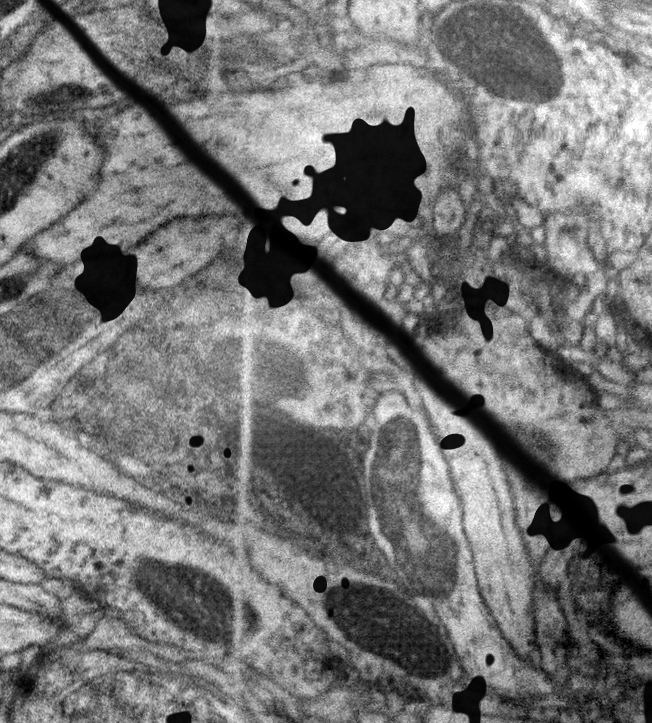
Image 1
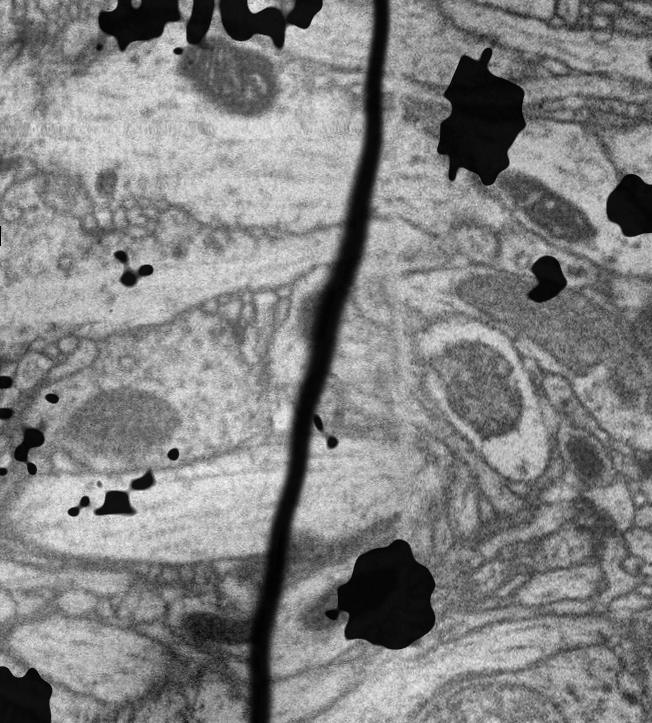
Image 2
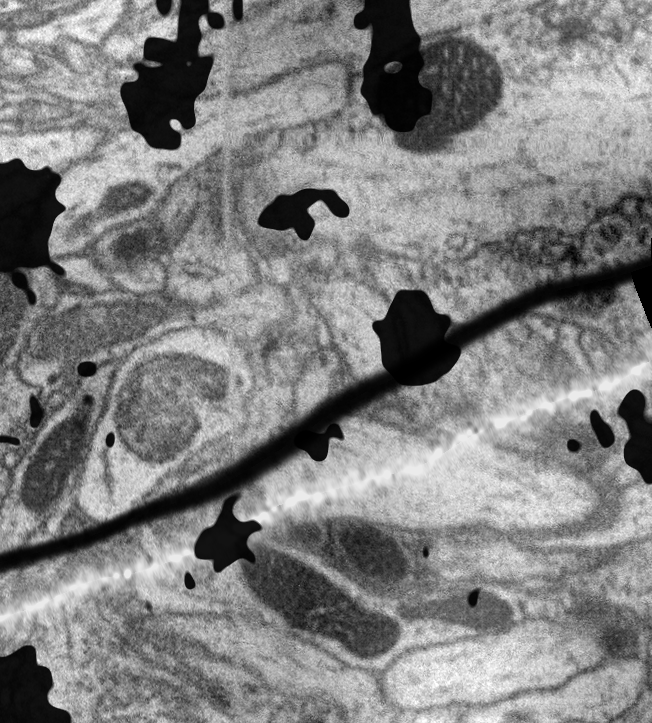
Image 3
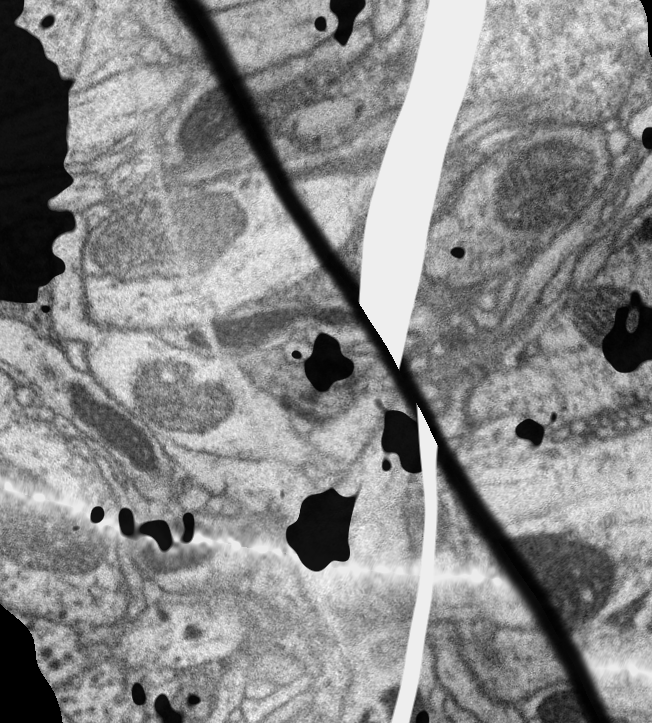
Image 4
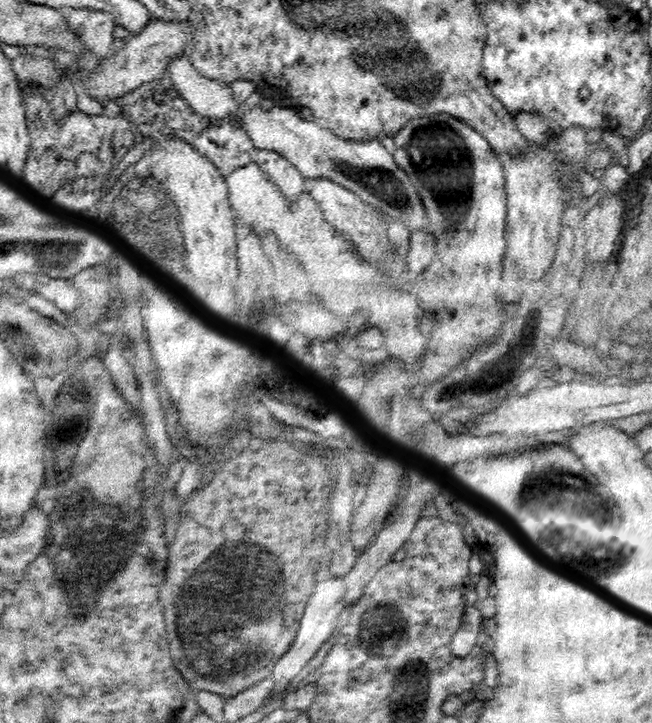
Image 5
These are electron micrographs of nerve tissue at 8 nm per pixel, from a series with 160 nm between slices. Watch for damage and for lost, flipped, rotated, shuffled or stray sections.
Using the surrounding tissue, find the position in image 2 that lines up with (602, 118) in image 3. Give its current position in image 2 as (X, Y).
(56, 101)

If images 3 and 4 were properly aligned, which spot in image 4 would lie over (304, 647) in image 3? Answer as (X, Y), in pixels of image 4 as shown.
(204, 76)

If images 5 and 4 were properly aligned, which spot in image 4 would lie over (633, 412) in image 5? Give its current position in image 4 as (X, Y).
(502, 632)

